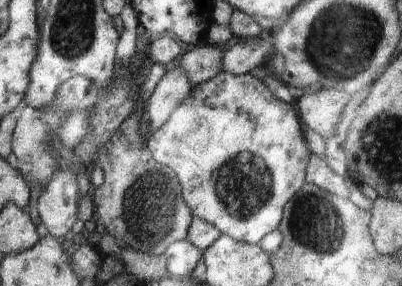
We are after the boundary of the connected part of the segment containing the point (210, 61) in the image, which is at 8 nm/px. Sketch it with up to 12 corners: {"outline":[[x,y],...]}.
{"outline":[[202,42],[178,62],[198,86],[222,71],[225,47]]}

